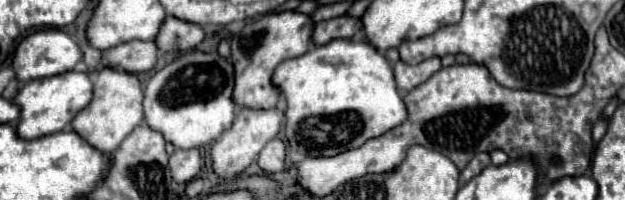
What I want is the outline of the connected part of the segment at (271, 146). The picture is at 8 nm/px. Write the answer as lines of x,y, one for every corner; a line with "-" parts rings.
281,139
269,141
259,153
259,167
265,173
279,173
285,169
285,143

